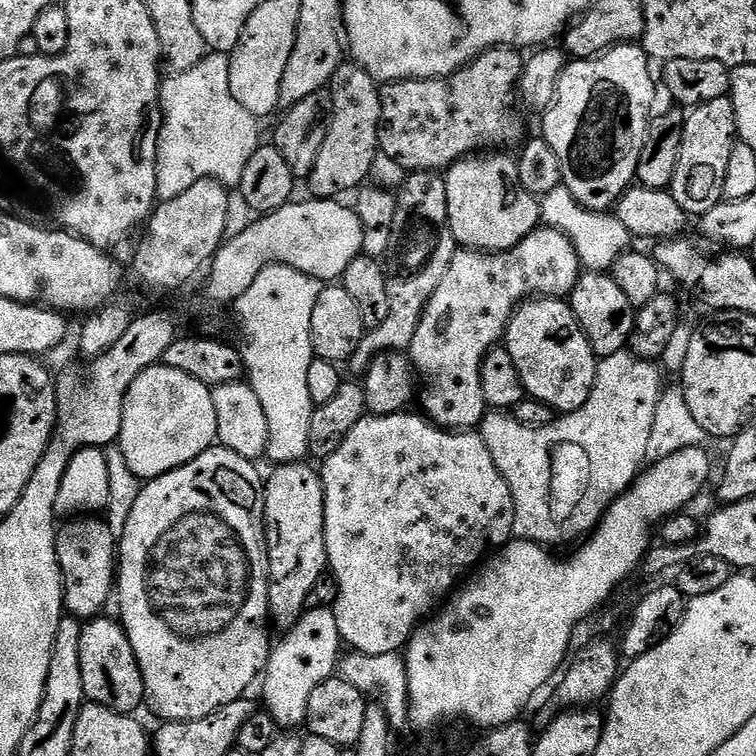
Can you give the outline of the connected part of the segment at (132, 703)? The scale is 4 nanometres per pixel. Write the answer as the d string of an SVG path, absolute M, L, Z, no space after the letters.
M103 614L87 621L82 627L82 638L78 642L78 658L82 662L82 686L85 701L106 706L115 712L139 713L145 703L144 679L130 646L130 638L119 620L108 620Z

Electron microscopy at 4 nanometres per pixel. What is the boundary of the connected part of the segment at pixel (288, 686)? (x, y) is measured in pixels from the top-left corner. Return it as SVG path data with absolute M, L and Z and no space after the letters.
M332 608L306 610L286 638L271 649L268 664L262 676L263 707L274 718L277 727L294 730L304 724L306 704L316 686L331 677L338 666L342 641L337 618Z

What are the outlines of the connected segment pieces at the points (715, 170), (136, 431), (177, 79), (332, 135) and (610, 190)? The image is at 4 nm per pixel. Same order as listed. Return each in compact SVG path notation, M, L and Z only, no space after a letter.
M728 96L714 98L714 102L700 104L684 116L684 133L681 149L678 150L678 166L670 191L674 202L682 206L689 217L699 218L706 215L724 199L726 166L730 163L730 150L738 143L736 115Z
M163 362L142 370L124 396L122 430L118 445L126 465L147 482L175 468L189 464L198 454L217 443L218 418L214 414L212 389L198 378L167 368Z
M213 51L205 55L194 70L171 73L160 86L160 141L156 151L156 198L163 202L178 198L182 190L190 190L196 182L217 180L225 186L239 185L246 162L262 146L261 121L234 102L230 94L230 62L228 56Z
M355 62L341 64L334 74L330 85L330 130L326 134L326 142L322 142L322 150L318 150L318 162L314 162L314 170L306 181L306 187L315 199L344 198L347 192L355 193L371 177L374 158L380 152L380 89L378 81Z
M639 43L619 44L608 52L601 52L591 60L572 60L564 67L564 73L556 87L556 97L548 111L543 113L542 139L558 154L562 166L563 187L574 194L576 201L592 212L615 209L624 193L633 187L638 170L638 158L642 154L648 122L653 115L652 99L656 88L652 85L650 61Z

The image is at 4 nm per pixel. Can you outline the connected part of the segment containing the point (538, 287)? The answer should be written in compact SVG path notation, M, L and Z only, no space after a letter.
M547 226L537 228L518 246L505 252L485 254L471 250L457 251L454 262L450 262L450 270L446 270L446 278L442 278L442 286L434 290L434 298L430 298L424 308L422 322L418 322L418 330L410 349L412 366L423 381L422 391L418 396L418 404L424 407L423 415L438 428L479 429L486 415L480 373L484 355L503 341L504 331L519 305L529 298L571 297L581 275L580 259L571 242L560 231Z

